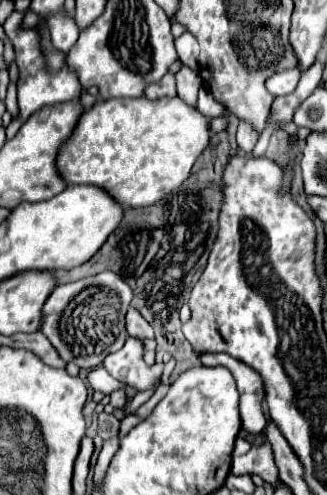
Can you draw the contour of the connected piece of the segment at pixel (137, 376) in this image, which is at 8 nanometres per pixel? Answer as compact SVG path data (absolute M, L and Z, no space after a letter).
M128 338L126 344L118 350L106 356L102 366L120 382L136 388L138 392L152 390L160 382L162 368L160 366L148 366L142 360L144 346L138 338Z

